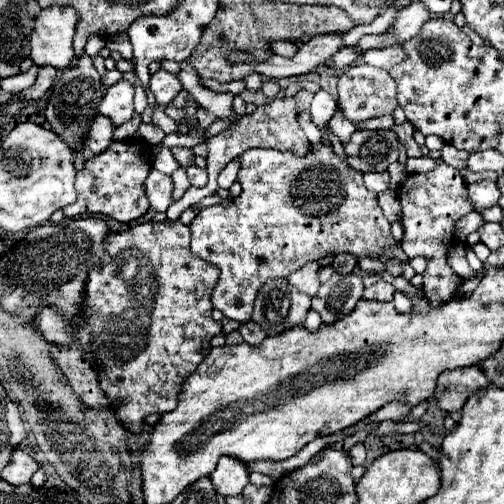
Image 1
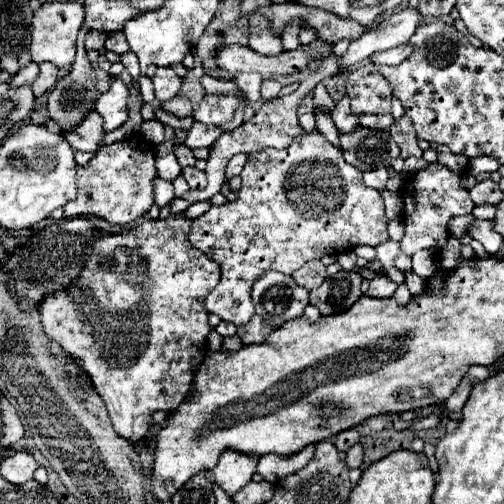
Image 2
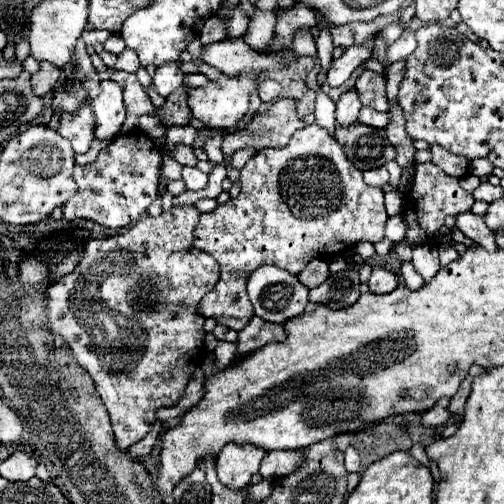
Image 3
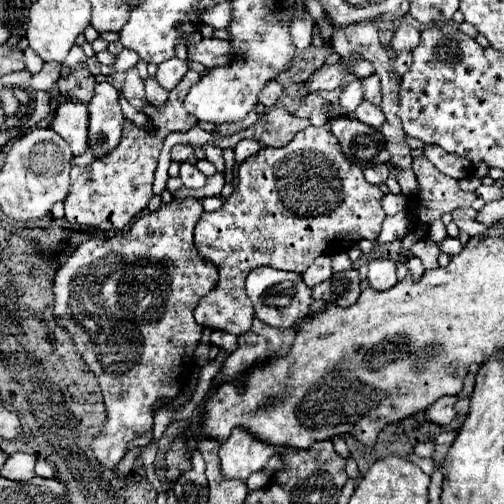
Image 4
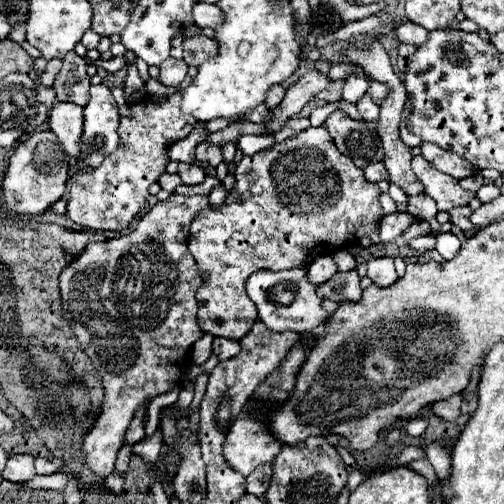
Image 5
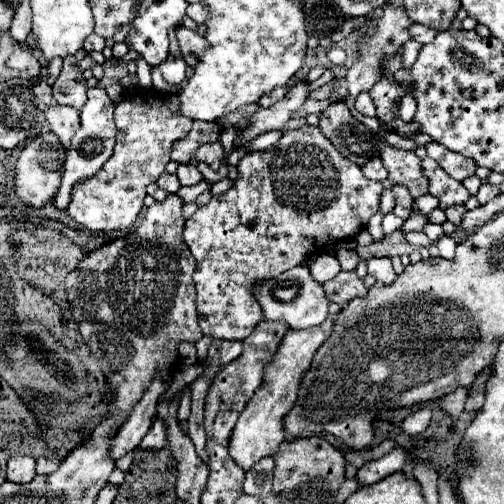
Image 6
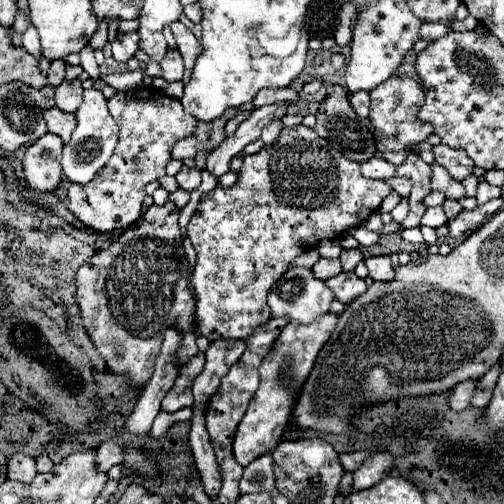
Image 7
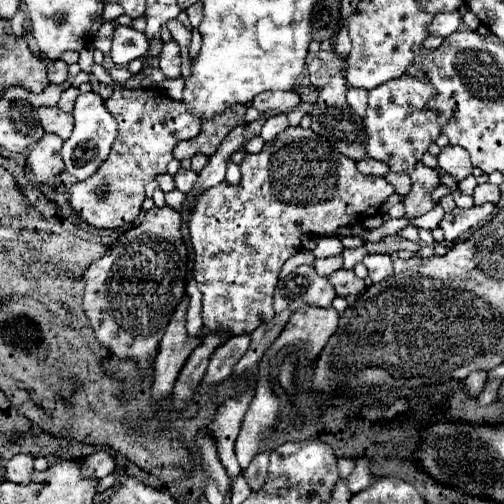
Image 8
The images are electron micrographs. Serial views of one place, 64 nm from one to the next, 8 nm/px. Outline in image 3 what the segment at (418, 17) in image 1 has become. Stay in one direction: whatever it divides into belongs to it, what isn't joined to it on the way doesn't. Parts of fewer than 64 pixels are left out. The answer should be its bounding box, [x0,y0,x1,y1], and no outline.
[324,22,406,88]

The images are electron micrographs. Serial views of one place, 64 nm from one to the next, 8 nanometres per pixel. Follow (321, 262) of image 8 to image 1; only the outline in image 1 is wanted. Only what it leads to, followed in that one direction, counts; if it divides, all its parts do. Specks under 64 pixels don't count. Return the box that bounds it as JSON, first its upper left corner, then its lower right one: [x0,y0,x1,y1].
[288,262,320,296]

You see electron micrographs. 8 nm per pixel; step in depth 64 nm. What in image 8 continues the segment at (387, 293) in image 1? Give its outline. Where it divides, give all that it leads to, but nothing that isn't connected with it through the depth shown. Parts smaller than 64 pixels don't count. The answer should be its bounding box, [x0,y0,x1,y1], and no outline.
[364,254,392,282]

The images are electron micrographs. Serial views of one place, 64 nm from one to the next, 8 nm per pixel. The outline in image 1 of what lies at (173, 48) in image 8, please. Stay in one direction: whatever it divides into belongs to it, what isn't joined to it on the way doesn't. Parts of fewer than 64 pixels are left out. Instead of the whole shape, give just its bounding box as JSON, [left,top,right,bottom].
[150,68,182,106]

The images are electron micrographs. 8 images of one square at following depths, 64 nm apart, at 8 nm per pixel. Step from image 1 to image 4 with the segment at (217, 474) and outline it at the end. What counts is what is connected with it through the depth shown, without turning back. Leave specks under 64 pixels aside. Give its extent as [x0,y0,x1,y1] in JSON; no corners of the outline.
[220,428,278,480]

